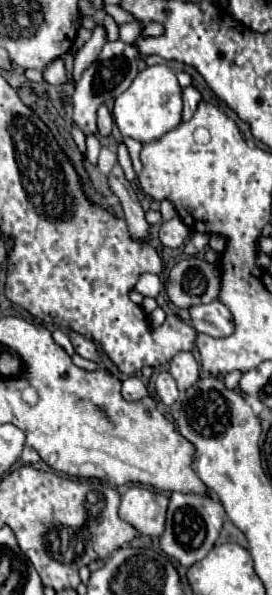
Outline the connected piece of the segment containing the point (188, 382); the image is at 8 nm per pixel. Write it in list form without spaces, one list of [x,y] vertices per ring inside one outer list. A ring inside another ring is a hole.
[[[189,351],[177,353],[171,361],[169,371],[175,377],[179,391],[187,391],[189,387],[193,387],[199,381],[199,363],[195,361],[193,353],[189,353]]]

